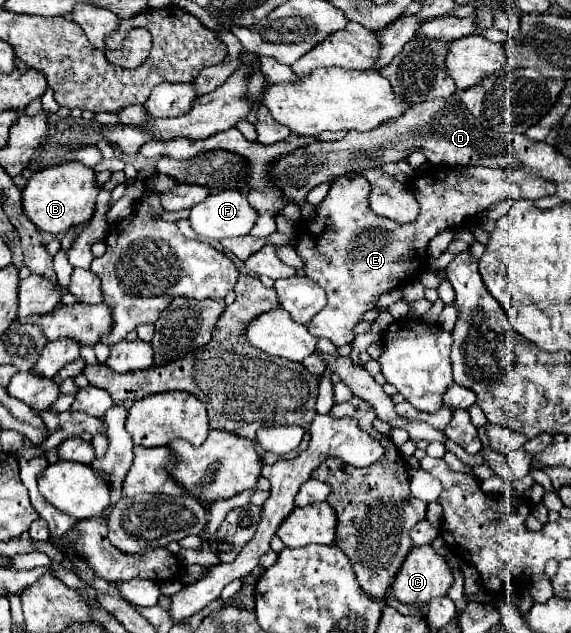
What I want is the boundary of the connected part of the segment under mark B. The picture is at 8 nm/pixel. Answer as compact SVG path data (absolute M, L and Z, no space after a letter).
M68 162L58 168L44 168L36 172L26 188L22 190L22 208L24 214L30 218L30 222L40 230L54 236L66 234L72 226L78 226L92 218L96 196L100 188L96 186L96 174L90 168L84 168L82 164Z

